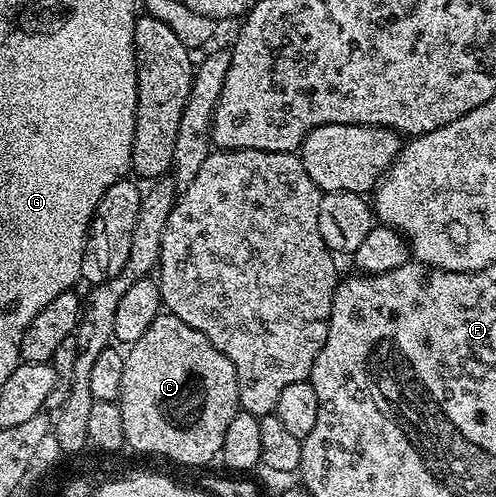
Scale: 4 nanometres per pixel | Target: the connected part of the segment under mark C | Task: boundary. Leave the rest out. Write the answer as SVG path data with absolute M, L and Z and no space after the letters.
M163 311L160 312L157 319L153 319L153 323L149 323L149 331L145 331L145 335L141 335L141 339L137 339L126 350L121 371L121 391L117 404L121 411L121 423L125 423L125 439L128 450L136 449L139 453L152 453L155 457L168 457L169 460L176 461L179 465L207 465L211 460L216 460L219 457L221 443L225 443L225 430L229 428L233 415L240 412L237 371L233 367L233 363L229 363L229 359L225 359L225 355L221 355L221 351L217 351L217 347L213 347L213 343L209 343L209 339L204 333L193 331L193 327L189 327L189 323L181 323L181 319L177 319L177 315Z

